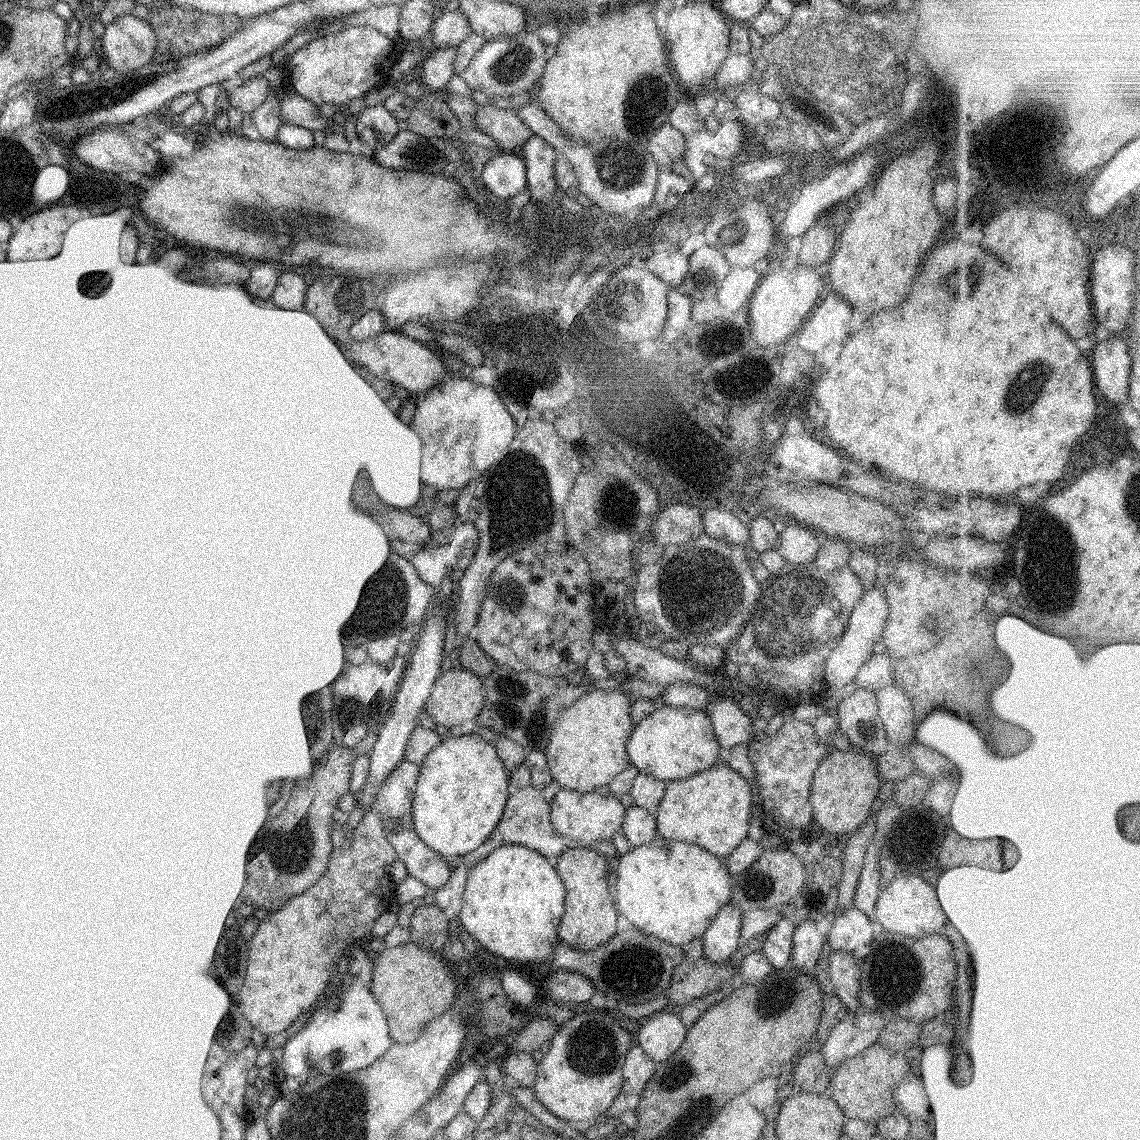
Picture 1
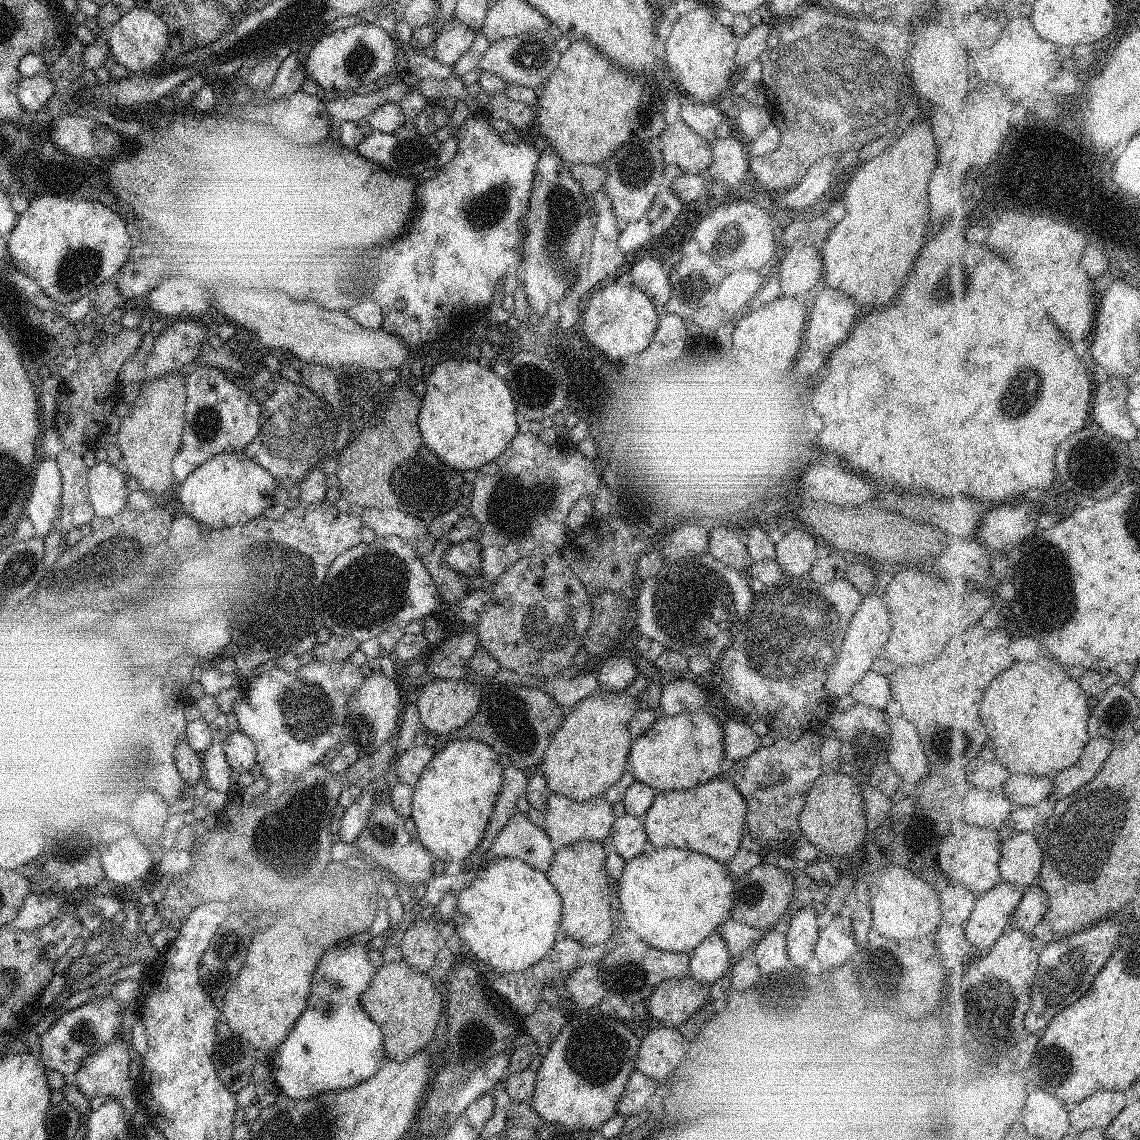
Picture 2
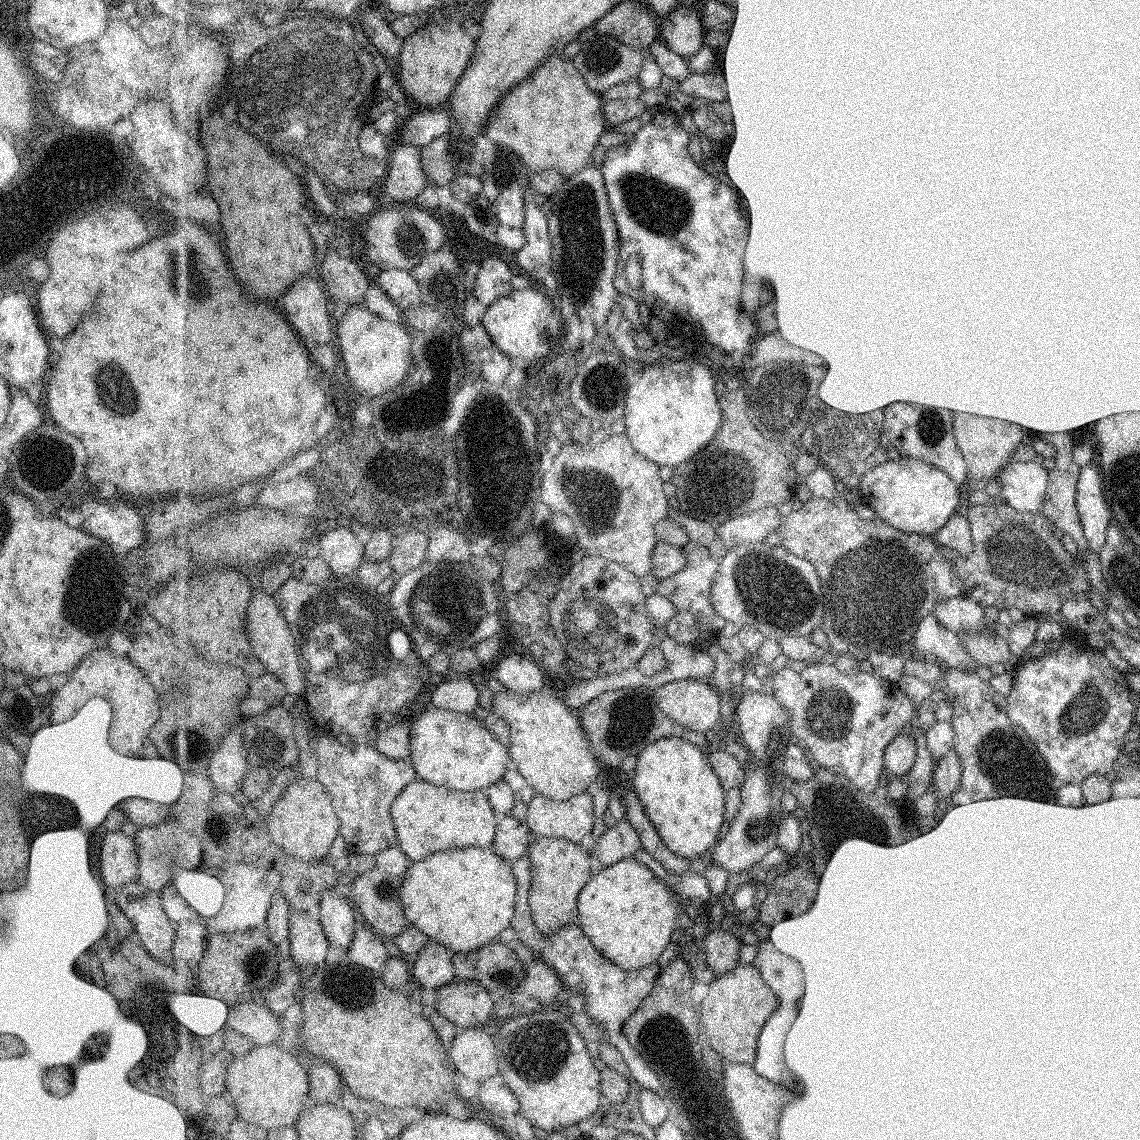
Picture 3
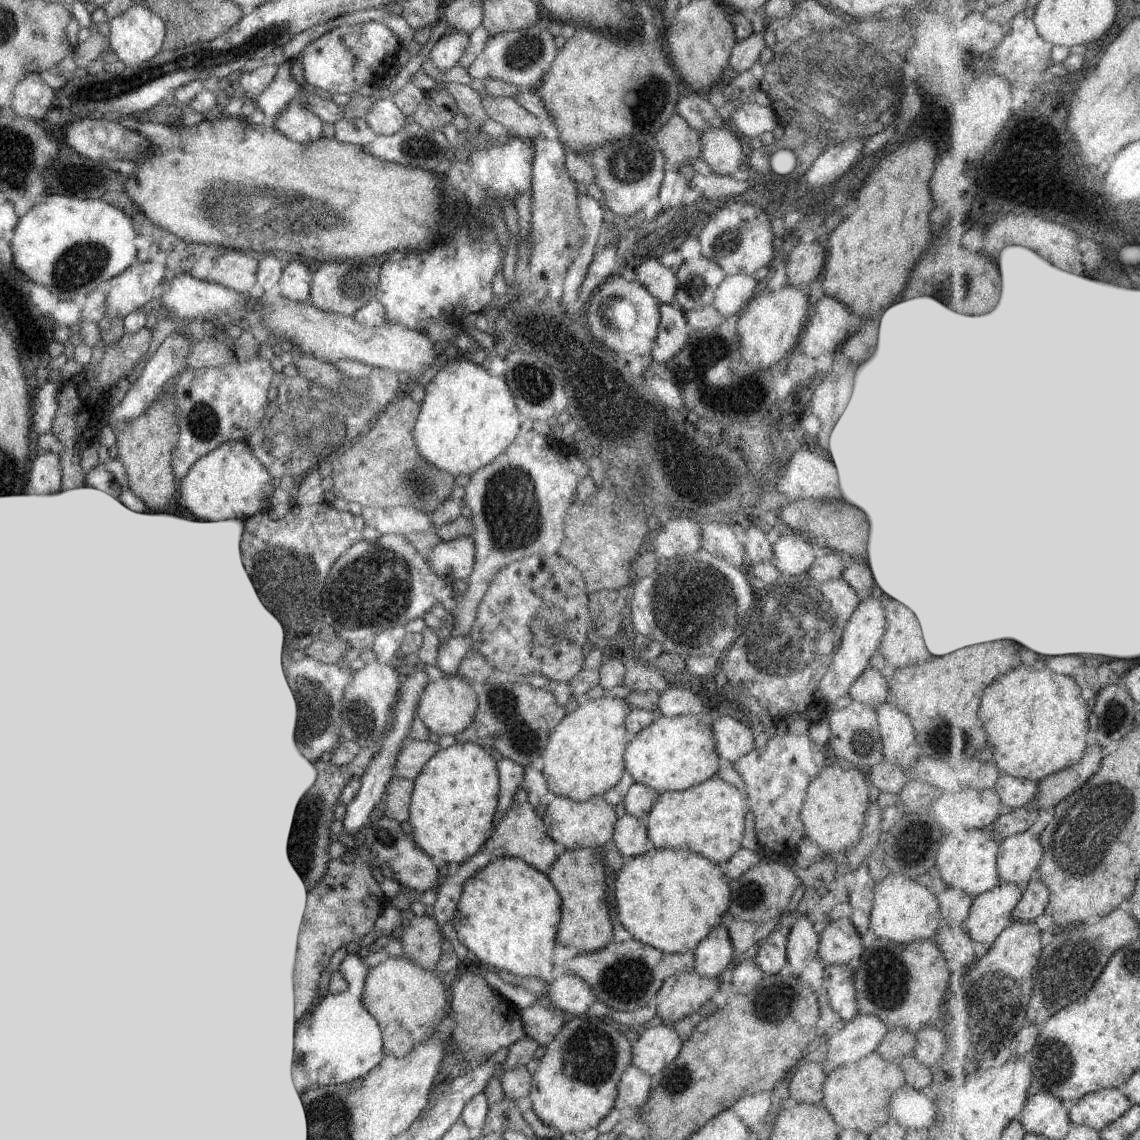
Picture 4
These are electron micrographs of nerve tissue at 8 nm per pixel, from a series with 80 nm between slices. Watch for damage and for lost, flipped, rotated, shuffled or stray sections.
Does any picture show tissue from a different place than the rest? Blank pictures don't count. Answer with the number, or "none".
none

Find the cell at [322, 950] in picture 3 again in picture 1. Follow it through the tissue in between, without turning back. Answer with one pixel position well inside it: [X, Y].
[851, 930]

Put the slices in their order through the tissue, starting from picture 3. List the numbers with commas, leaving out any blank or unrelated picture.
3, 2, 4, 1

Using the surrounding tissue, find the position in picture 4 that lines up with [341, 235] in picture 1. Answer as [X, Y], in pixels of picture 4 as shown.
[348, 225]

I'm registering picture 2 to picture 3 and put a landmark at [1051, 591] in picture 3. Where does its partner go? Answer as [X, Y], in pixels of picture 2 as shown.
[88, 591]

